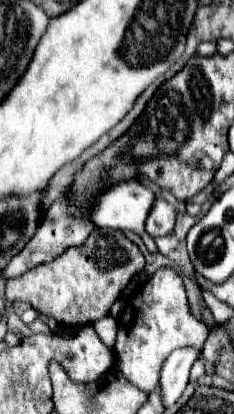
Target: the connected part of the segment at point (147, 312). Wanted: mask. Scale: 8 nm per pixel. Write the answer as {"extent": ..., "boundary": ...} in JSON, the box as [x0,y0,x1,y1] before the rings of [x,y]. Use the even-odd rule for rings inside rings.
{"extent":[114,268,208,394],"boundary":[[[160,268],[130,300],[144,300],[142,306],[132,310],[132,302],[126,304],[122,318],[118,320],[118,338],[114,346],[114,364],[116,368],[142,392],[150,394],[160,380],[160,368],[164,360],[176,348],[196,346],[202,348],[208,336],[208,328],[200,322],[188,308],[188,298],[180,274],[172,268]],[[128,310],[134,312],[128,328]]]}

